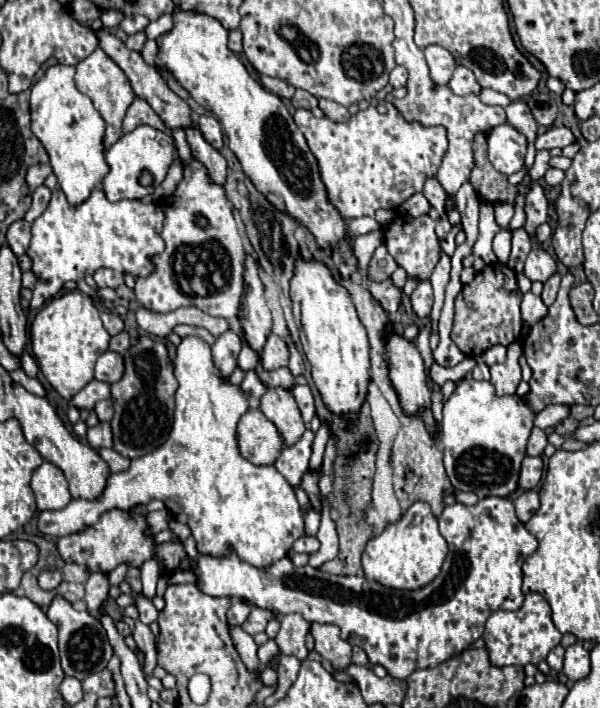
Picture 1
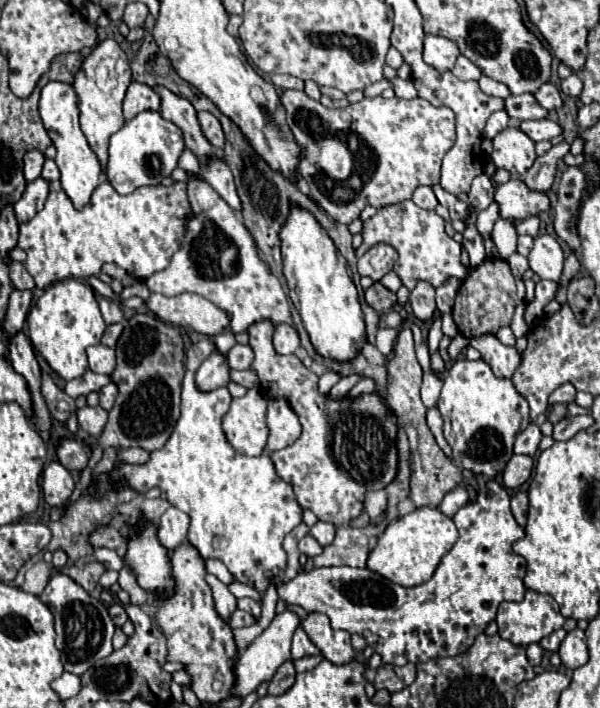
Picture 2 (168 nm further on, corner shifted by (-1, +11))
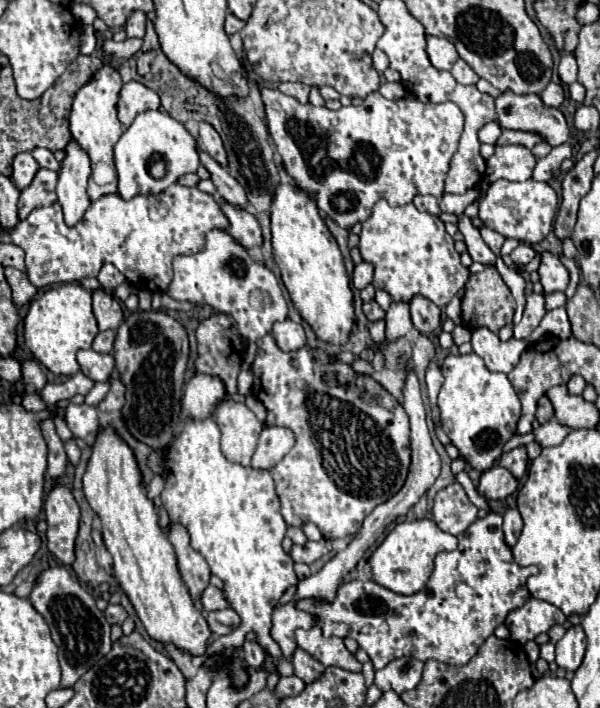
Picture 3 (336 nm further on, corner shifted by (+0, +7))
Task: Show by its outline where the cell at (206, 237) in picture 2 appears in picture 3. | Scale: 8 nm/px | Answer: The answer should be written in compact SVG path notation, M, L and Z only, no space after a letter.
M210 230L200 254L176 256L172 264L174 278L166 288L168 296L174 300L188 300L196 306L208 304L222 314L230 314L236 320L240 336L248 342L260 340L272 330L274 322L284 320L288 314L288 306L274 272L266 264L252 260L248 250L234 240L228 230Z

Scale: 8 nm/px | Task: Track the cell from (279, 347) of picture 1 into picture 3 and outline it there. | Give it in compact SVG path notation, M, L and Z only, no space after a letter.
M290 318L284 322L276 322L272 328L272 336L274 336L274 340L282 352L300 350L306 344L306 334L304 334L302 324L292 322Z

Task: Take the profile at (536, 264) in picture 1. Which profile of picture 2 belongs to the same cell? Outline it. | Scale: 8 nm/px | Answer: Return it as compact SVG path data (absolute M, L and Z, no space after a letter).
M537 236L535 246L527 258L531 270L539 274L539 278L559 282L563 272L563 250L553 236Z

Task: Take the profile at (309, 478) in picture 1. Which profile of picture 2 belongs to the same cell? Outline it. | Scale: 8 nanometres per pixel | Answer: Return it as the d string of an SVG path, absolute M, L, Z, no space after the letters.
M263 320L261 324L253 324L249 328L249 346L253 348L255 360L253 370L259 376L261 390L267 394L267 398L273 400L287 400L287 404L293 408L293 412L299 416L299 422L303 426L301 438L295 440L295 444L283 448L281 452L273 452L271 460L275 464L275 470L281 480L291 484L295 498L303 510L311 510L319 520L333 524L335 528L353 522L365 508L365 492L369 490L383 490L387 484L391 484L397 476L397 422L385 404L385 398L377 392L371 394L359 394L357 398L343 396L339 400L331 396L323 396L317 388L317 374L313 374L309 368L303 366L303 362L297 356L279 356L273 348L273 330L275 326L269 324L269 320Z

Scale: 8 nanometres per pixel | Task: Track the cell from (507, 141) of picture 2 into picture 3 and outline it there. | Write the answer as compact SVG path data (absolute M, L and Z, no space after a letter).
M520 144L496 146L494 156L486 160L486 182L504 180L528 180L536 166L536 158L532 152Z

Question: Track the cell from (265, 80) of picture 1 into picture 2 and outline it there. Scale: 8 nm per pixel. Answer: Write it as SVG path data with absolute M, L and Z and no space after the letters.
M273 74L271 82L283 90L287 88L295 88L295 90L303 90L303 80L295 78L295 76L287 76L287 74Z

